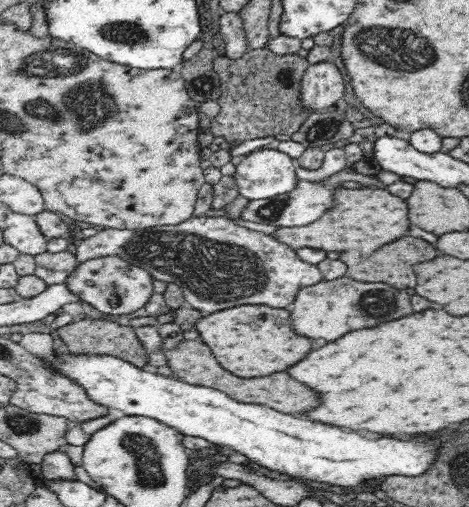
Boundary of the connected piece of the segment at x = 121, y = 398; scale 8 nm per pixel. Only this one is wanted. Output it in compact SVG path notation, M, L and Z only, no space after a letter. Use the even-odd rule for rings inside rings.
M53 354L53 362L48 363L84 387L87 395L99 405L119 409L126 416L150 417L178 429L181 434L233 447L243 453L250 463L277 471L284 478L303 477L351 487L373 477L421 475L433 463L439 443L437 439L423 443L399 441L391 437L365 439L359 433L345 433L339 427L299 419L267 406L235 401L226 393L207 386L191 385L172 376L149 373L119 357ZM59 359L65 359L65 365L61 365Z

